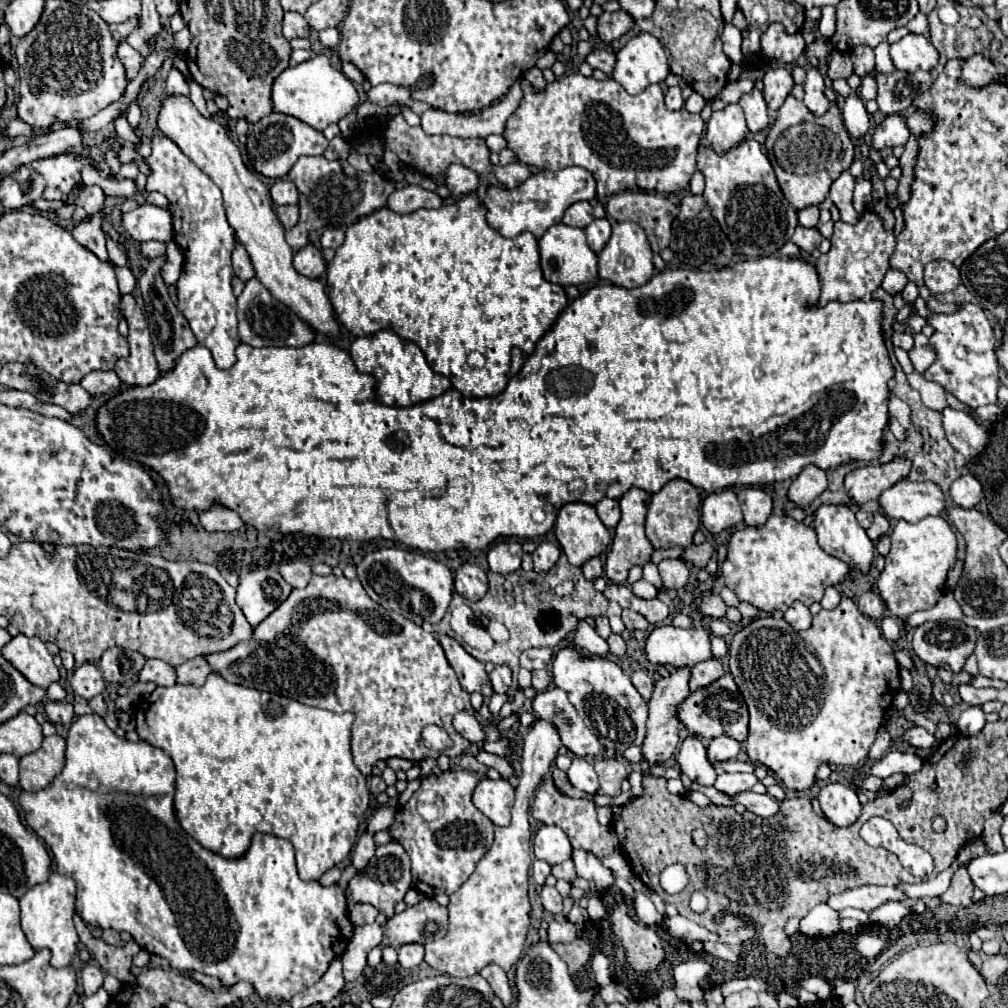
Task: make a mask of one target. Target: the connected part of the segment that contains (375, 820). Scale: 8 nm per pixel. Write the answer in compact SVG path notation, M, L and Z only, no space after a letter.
M391 803L391 805L381 805L381 807L375 811L375 815L369 819L367 829L369 829L371 833L389 829L389 827L395 823L395 815L397 815L397 811L399 811L399 807L393 805L393 803Z

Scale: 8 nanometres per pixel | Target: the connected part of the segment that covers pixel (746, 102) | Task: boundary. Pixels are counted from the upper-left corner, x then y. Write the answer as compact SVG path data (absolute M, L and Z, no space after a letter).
M753 89L749 93L745 93L739 99L739 105L743 107L745 119L747 119L747 127L751 133L759 133L769 125L769 115L767 115L767 105L763 101L763 95L759 89Z

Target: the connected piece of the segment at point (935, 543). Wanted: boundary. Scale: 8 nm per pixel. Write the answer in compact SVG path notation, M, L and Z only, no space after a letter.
M925 517L917 523L899 521L891 533L891 551L885 557L885 569L877 583L887 609L899 621L907 621L915 611L931 609L943 593L947 571L955 563L955 553L957 539L943 517Z

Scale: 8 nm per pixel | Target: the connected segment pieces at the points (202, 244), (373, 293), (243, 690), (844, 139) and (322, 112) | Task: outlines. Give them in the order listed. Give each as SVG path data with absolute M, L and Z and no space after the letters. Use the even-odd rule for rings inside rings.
M155 135L153 141L151 141L151 147L153 147L153 153L147 157L147 165L149 165L149 171L151 171L147 175L147 187L151 187L151 191L163 193L169 199L171 215L173 215L173 241L181 247L183 257L185 257L183 273L181 273L179 281L175 283L177 299L179 299L177 307L183 313L183 317L187 319L197 343L207 347L213 353L213 359L215 359L217 367L229 369L237 361L235 349L237 349L237 343L241 343L241 339L237 335L237 299L233 295L233 285L231 285L231 281L235 277L233 267L231 267L231 253L233 253L233 247L235 247L235 231L227 223L221 191L165 135Z
M475 193L463 195L461 199L457 199L453 205L445 205L441 209L417 209L409 215L399 215L395 211L391 211L389 207L383 207L379 211L373 211L367 217L361 217L357 223L353 223L347 231L345 231L345 243L335 251L333 261L327 267L327 287L329 287L329 301L341 321L341 325L351 331L355 337L365 337L371 333L377 333L381 329L391 329L397 335L401 335L403 339L415 341L421 351L425 353L427 363L431 365L431 369L439 375L445 375L451 385L467 399L473 397L495 397L499 395L507 381L517 375L525 363L525 359L533 353L535 343L531 339L541 339L549 325L553 323L553 319L567 307L567 295L563 291L561 285L553 285L549 283L539 267L539 249L537 249L537 239L531 233L521 233L513 239L503 237L499 231L495 231L489 223L487 223L487 207L475 197ZM471 351L479 351L485 357L485 367L483 369L473 369L467 363L467 355Z
M211 673L205 681L205 685L195 687L195 685L173 685L173 687L157 687L151 697L149 697L149 709L143 713L145 721L143 721L143 729L137 731L141 741L153 745L153 747L161 747L175 763L175 771L177 771L177 781L175 781L175 813L177 819L181 823L181 827L195 839L199 841L205 849L225 857L225 859L239 859L245 855L245 851L249 849L249 843L253 839L255 833L271 833L275 837L283 837L289 839L295 847L297 853L297 869L299 869L299 877L303 881L319 881L321 875L343 863L347 859L347 855L351 853L355 839L357 839L357 829L359 829L359 821L365 813L365 809L369 807L369 789L367 789L367 779L365 775L353 765L351 759L351 749L349 749L349 739L351 739L351 725L353 725L353 715L351 713L343 713L337 715L333 711L327 709L319 709L319 707L309 707L303 705L295 699L287 699L281 695L271 695L271 693L259 693L257 689L249 689L243 685L233 685L227 683L221 675Z
M825 87L825 95L831 101L831 109L821 117L813 115L803 101L789 95L777 111L777 117L771 123L765 139L767 155L773 163L779 187L785 199L789 199L797 211L823 203L831 183L837 179L837 175L849 171L853 163L853 141L837 107L837 93L831 87Z
M317 55L295 67L287 67L273 83L273 111L297 117L317 131L323 131L331 123L339 123L339 119L353 111L357 103L357 89L341 71L331 67L325 55Z

